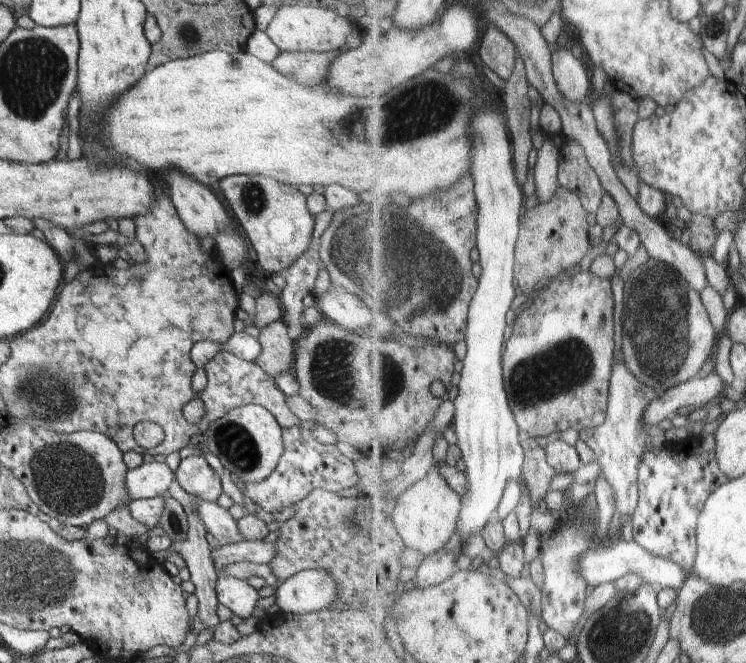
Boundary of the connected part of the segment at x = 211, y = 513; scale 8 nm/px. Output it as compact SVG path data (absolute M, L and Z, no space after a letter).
M198 498L196 516L204 522L205 529L212 534L220 545L237 543L243 540L237 522L217 502Z

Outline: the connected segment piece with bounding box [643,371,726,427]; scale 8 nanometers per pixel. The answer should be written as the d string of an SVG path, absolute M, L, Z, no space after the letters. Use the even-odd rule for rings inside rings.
M716 372L703 379L692 379L673 386L648 406L646 417L643 418L646 427L653 427L666 418L673 418L686 406L704 407L712 402L718 394L724 394L726 385Z

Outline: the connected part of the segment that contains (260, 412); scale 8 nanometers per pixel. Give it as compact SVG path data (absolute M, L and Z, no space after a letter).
M244 405L210 423L206 432L208 450L220 460L226 470L244 483L259 483L276 468L283 453L283 432L274 415L260 405Z

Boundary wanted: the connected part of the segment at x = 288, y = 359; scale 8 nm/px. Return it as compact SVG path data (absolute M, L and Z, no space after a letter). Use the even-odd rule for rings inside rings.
M283 320L261 327L257 339L261 351L253 361L266 374L274 378L285 372L291 372L295 343L290 338L287 324Z

